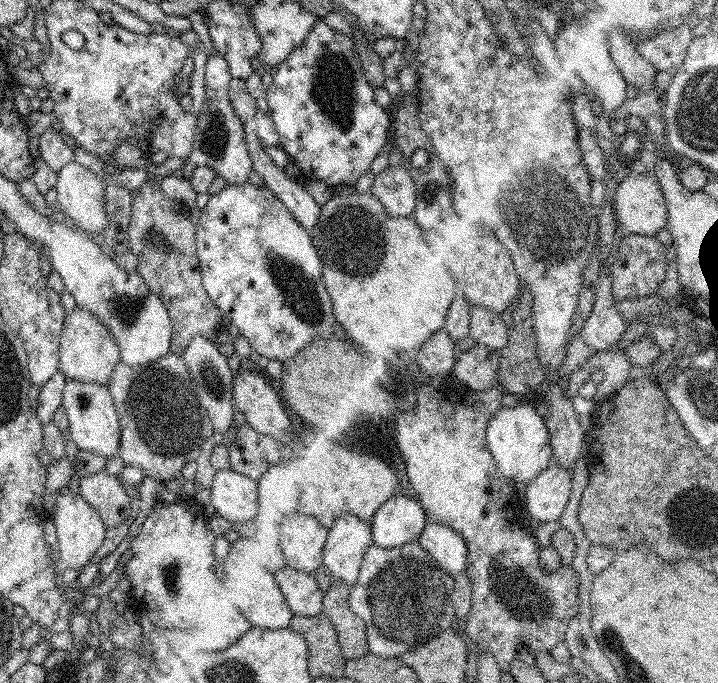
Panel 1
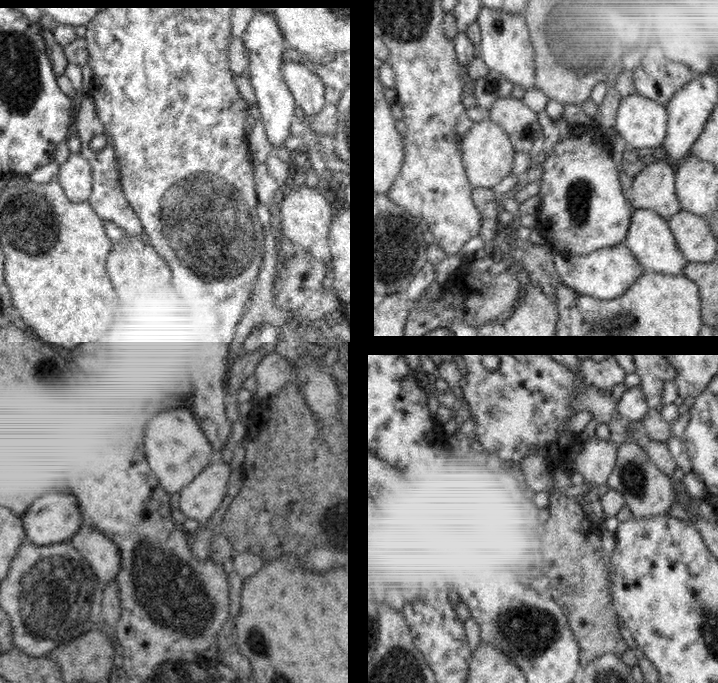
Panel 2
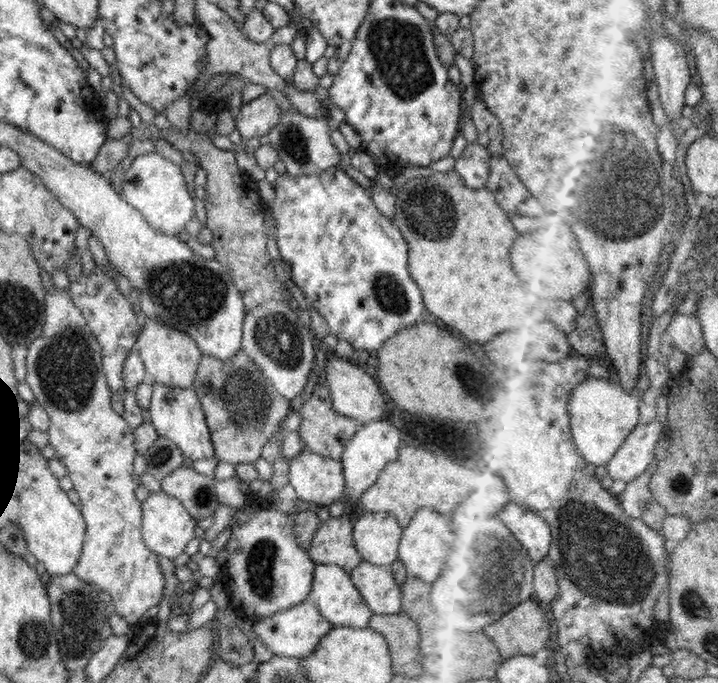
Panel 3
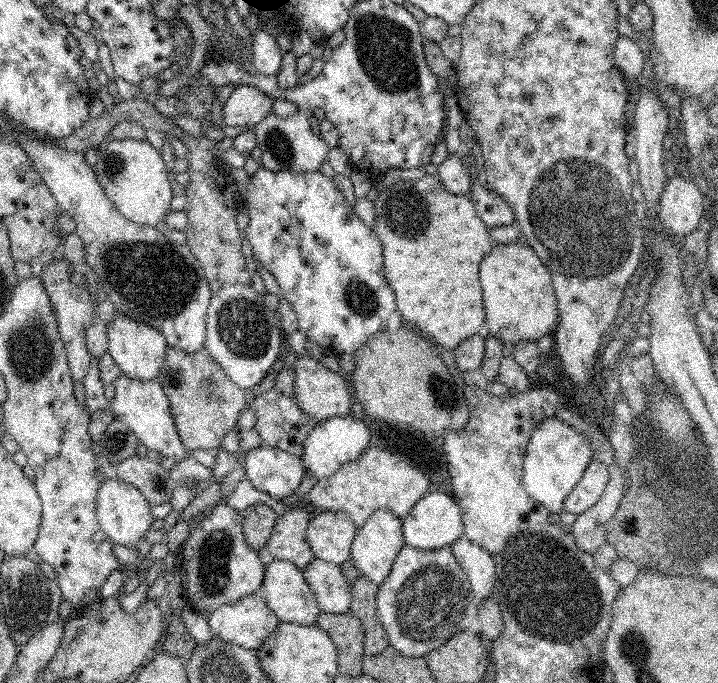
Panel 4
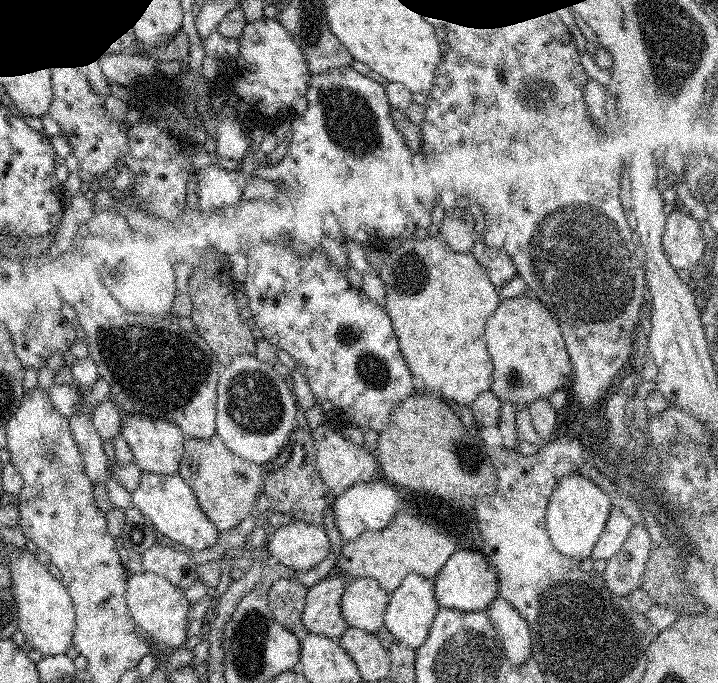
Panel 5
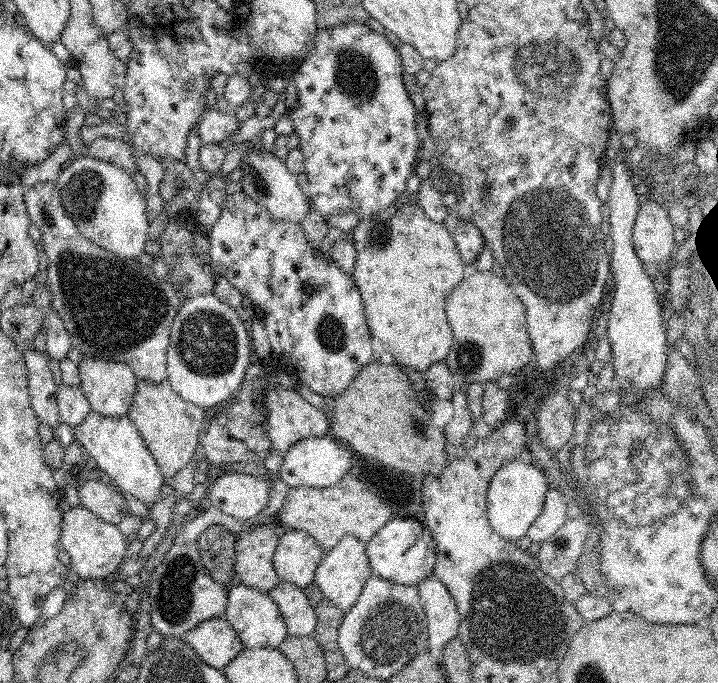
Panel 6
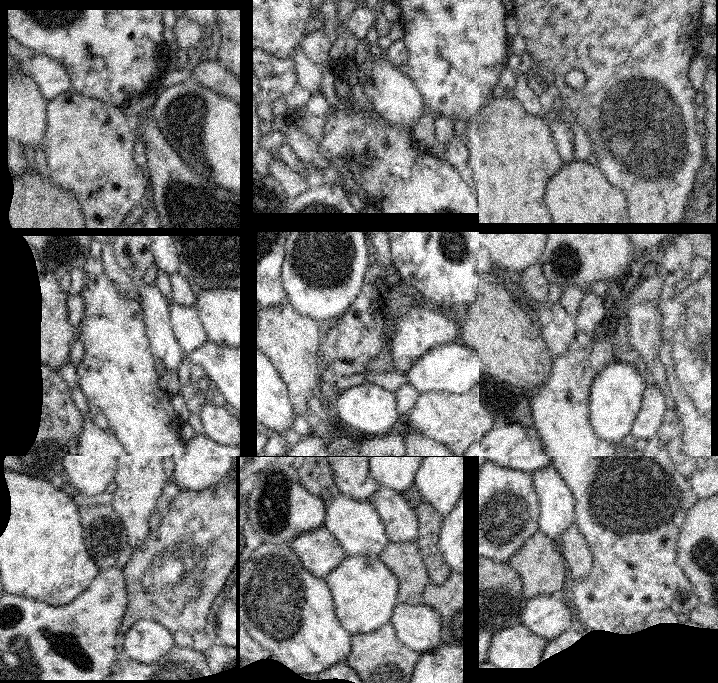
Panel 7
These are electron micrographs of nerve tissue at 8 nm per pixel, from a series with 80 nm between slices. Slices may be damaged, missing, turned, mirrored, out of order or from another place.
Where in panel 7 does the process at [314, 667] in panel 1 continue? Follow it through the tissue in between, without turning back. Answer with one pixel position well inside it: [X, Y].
[403, 559]

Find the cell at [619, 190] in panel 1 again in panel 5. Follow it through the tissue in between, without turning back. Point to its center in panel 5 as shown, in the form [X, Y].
[684, 245]

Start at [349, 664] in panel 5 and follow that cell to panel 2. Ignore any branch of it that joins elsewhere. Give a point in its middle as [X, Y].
[650, 239]

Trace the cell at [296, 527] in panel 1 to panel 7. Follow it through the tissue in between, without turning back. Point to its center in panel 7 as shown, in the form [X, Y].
[394, 461]

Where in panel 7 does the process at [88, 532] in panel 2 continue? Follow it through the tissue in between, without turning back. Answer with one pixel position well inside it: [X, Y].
[557, 506]

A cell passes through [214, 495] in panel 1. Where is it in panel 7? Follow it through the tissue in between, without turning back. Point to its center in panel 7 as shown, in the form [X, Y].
[368, 408]

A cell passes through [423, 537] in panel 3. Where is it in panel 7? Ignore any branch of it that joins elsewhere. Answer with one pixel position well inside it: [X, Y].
[440, 479]

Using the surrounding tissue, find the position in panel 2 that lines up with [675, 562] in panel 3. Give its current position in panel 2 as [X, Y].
[246, 602]

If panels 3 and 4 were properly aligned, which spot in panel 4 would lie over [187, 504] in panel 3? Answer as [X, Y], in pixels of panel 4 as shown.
[140, 488]

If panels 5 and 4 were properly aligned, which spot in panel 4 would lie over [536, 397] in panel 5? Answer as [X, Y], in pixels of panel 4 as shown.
[525, 345]

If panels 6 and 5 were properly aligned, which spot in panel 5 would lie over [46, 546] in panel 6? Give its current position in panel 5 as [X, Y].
[117, 619]

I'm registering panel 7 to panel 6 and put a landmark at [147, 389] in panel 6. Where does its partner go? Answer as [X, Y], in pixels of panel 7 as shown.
[265, 304]

